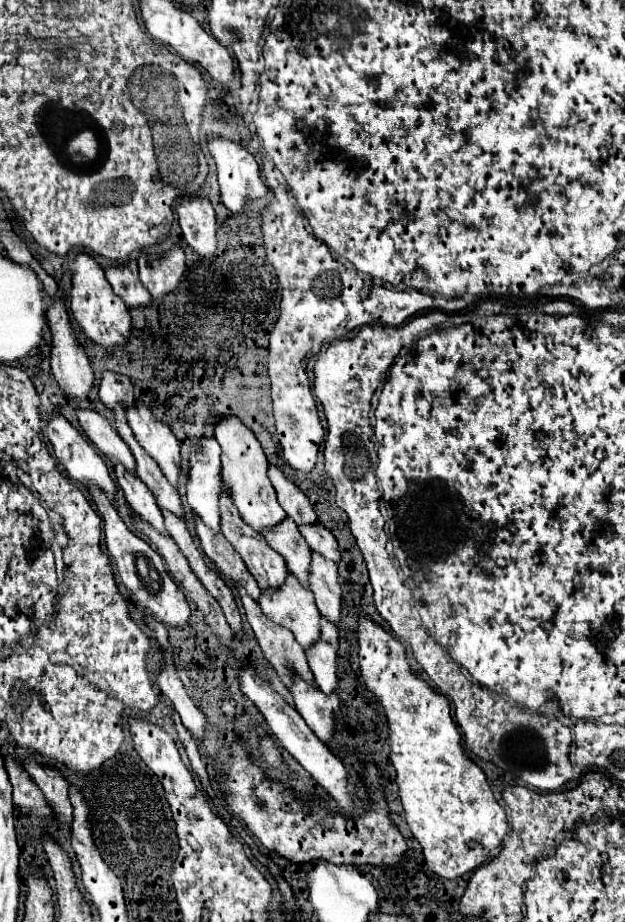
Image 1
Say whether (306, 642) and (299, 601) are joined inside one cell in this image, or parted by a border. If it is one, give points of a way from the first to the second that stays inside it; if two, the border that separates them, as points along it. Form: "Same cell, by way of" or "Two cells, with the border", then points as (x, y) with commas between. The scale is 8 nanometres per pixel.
Same cell, by way of (305, 621)

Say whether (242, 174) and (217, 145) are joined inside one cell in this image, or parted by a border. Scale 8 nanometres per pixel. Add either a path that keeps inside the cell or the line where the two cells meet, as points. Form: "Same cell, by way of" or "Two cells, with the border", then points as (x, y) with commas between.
Same cell, by way of (232, 162)

